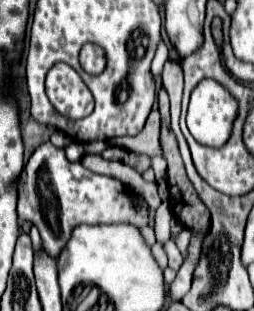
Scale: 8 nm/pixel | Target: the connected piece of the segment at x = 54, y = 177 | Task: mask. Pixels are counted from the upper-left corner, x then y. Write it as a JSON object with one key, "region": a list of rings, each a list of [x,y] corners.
{"region":[[[43,142],[33,152],[33,156],[29,158],[29,162],[27,162],[25,170],[23,170],[23,176],[19,178],[19,206],[17,206],[17,212],[19,212],[19,220],[29,220],[31,224],[35,224],[39,228],[45,252],[55,256],[55,258],[59,256],[59,252],[67,244],[67,238],[71,236],[73,226],[79,226],[79,224],[129,222],[129,224],[135,224],[135,226],[143,228],[149,222],[147,206],[145,204],[143,206],[135,206],[131,202],[131,192],[119,180],[95,174],[95,172],[83,168],[81,162],[69,162],[65,158],[65,152],[61,148],[55,148],[51,142]]]}

